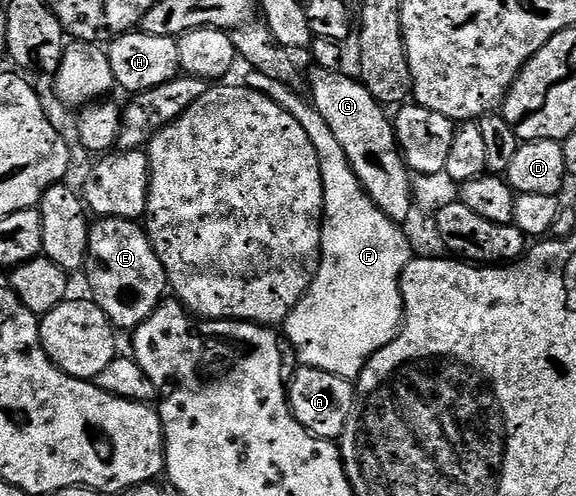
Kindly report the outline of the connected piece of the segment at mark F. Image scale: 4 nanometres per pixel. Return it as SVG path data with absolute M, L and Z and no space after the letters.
M251 70L246 73L246 87L265 94L280 104L309 134L313 150L317 150L319 173L323 183L323 242L314 276L307 293L287 315L285 340L299 355L298 363L320 368L329 374L354 381L374 352L395 339L403 322L403 295L399 279L413 258L402 227L390 220L369 198L357 174L345 158L345 150L337 142L337 134L329 130L325 118L306 95L289 90L277 78Z

